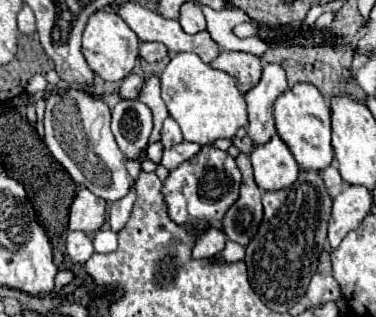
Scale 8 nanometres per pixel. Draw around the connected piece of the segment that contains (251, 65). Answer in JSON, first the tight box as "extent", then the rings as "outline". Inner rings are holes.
{"extent":[210,52,262,94],"outline":[[[220,52],[210,62],[210,66],[234,76],[238,90],[242,94],[248,92],[250,88],[254,88],[262,76],[260,58],[254,54],[246,54],[246,52]]]}

